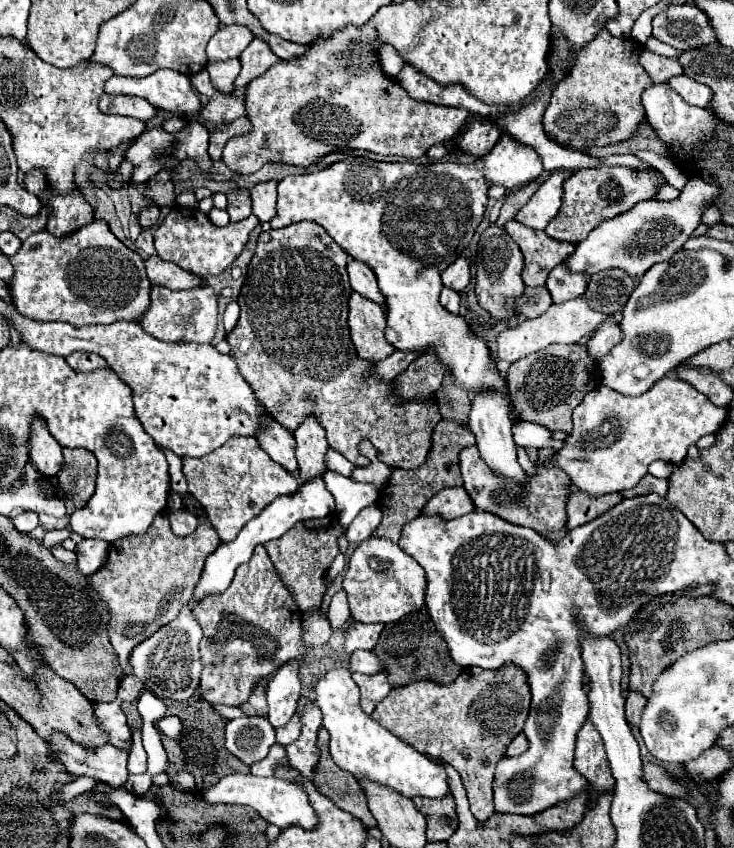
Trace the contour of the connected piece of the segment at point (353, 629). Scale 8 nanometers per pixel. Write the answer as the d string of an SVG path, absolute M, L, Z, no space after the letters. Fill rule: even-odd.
M353 623L347 633L345 633L345 651L351 655L353 651L365 649L371 651L377 645L377 639L381 635L383 625L375 623L375 625L365 625L365 623Z

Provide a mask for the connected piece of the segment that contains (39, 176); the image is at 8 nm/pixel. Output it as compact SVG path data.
M39 169L25 175L25 185L27 185L27 191L31 191L33 195L41 195L43 191L47 191L47 181Z

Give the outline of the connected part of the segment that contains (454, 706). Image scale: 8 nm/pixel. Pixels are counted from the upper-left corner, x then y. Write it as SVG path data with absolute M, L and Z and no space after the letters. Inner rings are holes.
M509 665L501 671L485 671L481 667L467 667L453 683L439 685L435 681L413 681L411 685L403 685L399 689L391 689L391 693L375 705L373 719L383 723L385 729L389 729L393 735L397 735L401 741L413 745L419 753L441 759L443 763L451 765L455 771L459 771L463 787L467 791L467 799L471 805L471 813L485 821L493 815L493 775L495 765L501 757L505 757L507 745L523 731L527 713L529 713L529 685L527 677L521 669Z

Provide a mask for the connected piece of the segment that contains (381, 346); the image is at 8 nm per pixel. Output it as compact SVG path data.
M351 293L351 299L349 299L349 329L361 359L381 361L395 351L385 341L383 307L365 299L359 293Z

